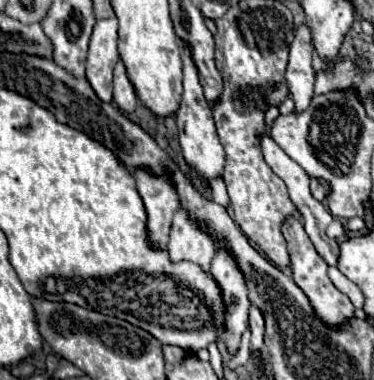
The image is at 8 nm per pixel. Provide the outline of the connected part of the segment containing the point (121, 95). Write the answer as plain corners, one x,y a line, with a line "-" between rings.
119,60
115,66
115,78
113,78
113,102
123,110
123,112
133,112
139,98
137,92
127,76
125,64

